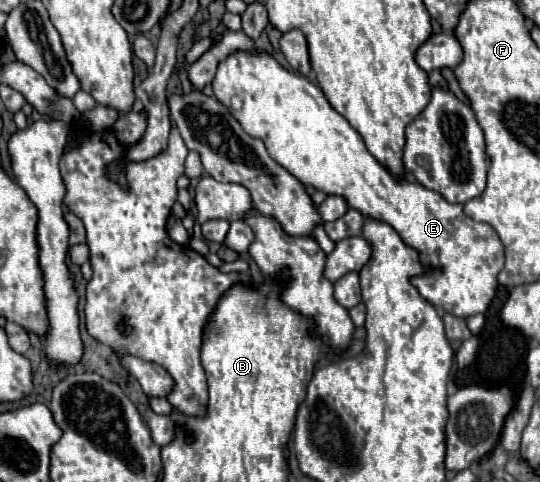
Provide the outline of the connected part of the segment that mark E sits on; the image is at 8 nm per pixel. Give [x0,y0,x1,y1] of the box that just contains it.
[213,52,505,318]

